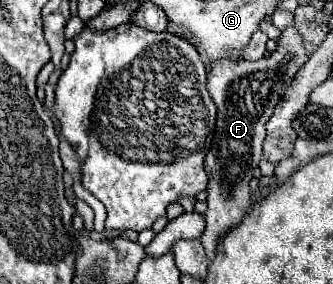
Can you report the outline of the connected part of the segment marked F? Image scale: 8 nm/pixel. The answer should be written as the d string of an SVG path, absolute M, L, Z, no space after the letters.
M294 27L282 31L278 49L270 57L258 61L214 61L206 67L206 87L216 103L216 133L206 155L204 167L208 173L208 211L206 231L200 237L210 259L216 255L216 245L230 227L238 225L250 207L250 179L254 167L262 159L262 141L266 137L266 123L274 113L276 103L288 89L296 71L308 61L302 39Z

